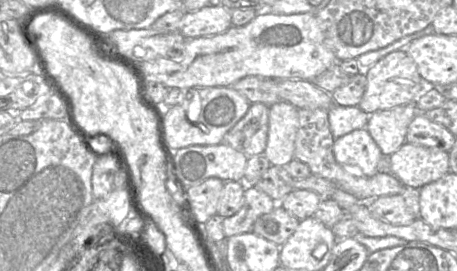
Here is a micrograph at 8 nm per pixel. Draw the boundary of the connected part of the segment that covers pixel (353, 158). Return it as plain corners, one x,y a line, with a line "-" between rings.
366,128
336,138
333,154
340,165
347,170
355,170
361,176
373,176
379,170
387,170
387,158

